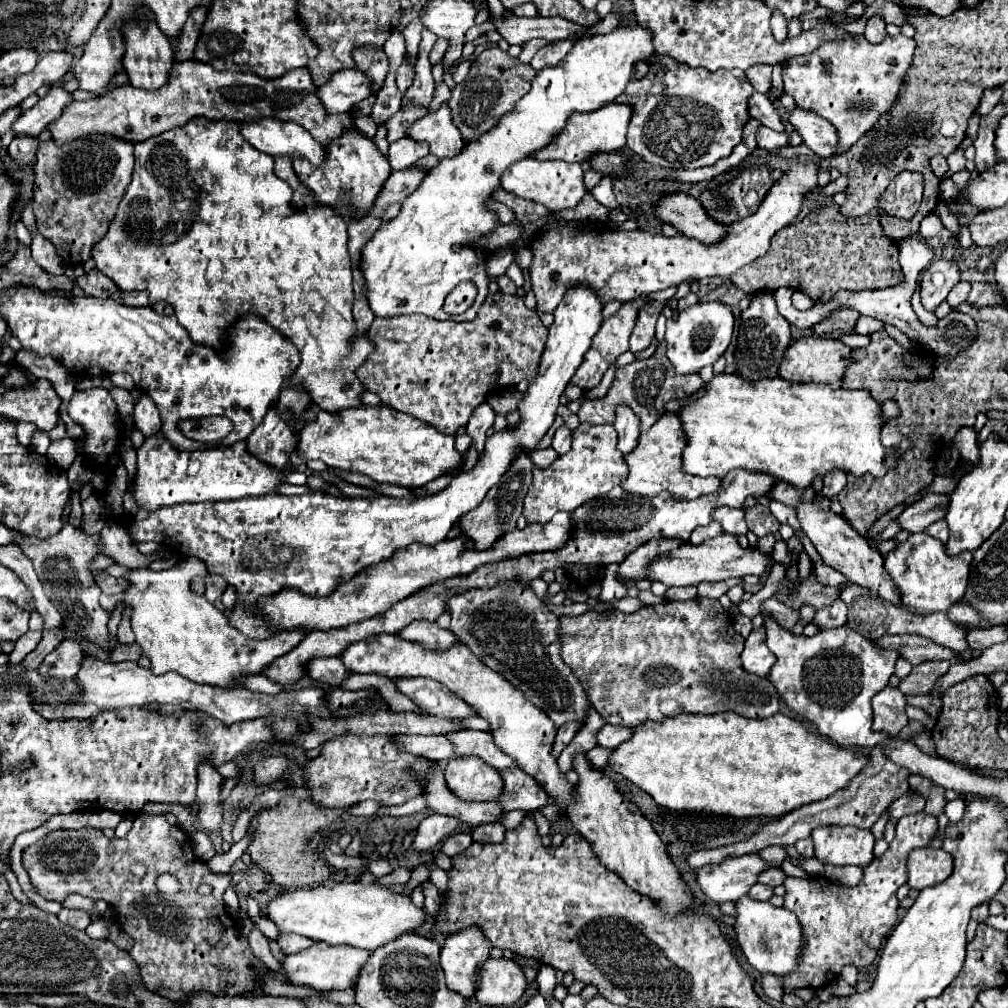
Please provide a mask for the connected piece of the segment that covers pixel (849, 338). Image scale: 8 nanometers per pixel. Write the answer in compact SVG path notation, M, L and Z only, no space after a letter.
M845 334L841 338L841 342L845 342L847 346L853 346L853 348L865 348L871 342L871 338L869 336L861 336L861 334Z

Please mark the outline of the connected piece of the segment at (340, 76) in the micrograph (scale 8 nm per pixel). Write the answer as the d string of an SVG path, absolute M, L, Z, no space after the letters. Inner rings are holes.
M347 68L337 72L325 86L321 86L319 96L329 114L349 112L351 106L373 94L371 84L373 82L369 80L369 76L363 76L361 70Z

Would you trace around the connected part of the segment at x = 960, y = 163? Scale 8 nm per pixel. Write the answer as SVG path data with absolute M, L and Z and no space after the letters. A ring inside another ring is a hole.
M957 148L951 156L947 156L947 162L949 162L949 172L947 172L947 176L951 176L953 172L959 172L959 170L963 170L965 168L965 156L963 156L963 148Z

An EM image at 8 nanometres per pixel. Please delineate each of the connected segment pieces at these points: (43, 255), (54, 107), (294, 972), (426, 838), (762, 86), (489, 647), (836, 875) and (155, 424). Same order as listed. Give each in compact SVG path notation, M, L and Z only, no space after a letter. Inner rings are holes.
M35 228L31 232L31 252L33 252L33 258L35 262L45 270L45 272L51 272L51 274L63 274L65 272L65 262L57 256L57 250L55 246L39 234L39 230Z
M53 86L45 98L41 98L33 108L21 112L21 116L13 122L15 136L39 136L49 122L61 116L63 108L71 102L71 94L61 86Z
M315 942L307 950L289 954L281 962L281 966L287 970L293 984L305 984L315 990L331 990L331 988L347 990L347 988L353 988L353 984L357 982L357 976L359 976L361 968L367 964L369 956L371 956L371 952L361 952L359 948L349 948L347 944L329 946L325 942Z
M431 814L427 816L415 832L415 838L411 842L411 850L423 852L429 848L435 848L443 838L451 836L457 830L457 820L451 816L441 816L441 814Z
M755 64L753 68L745 70L745 74L751 80L753 88L761 94L767 94L769 88L771 88L771 72L773 72L773 68L767 66L767 64Z
M501 580L493 588L473 588L449 598L447 612L451 614L451 632L463 642L477 658L481 658L489 668L505 676L515 688L523 690L527 700L541 708L553 724L559 728L567 722L585 722L587 710L591 708L587 692L581 688L573 670L561 660L561 634L559 634L559 616L553 614L547 604L519 580Z
M825 865L824 876L827 876L832 882L839 882L842 886L857 886L861 882L863 869L858 866Z
M141 392L139 402L135 404L133 418L135 418L135 428L139 428L145 436L151 436L157 430L161 430L161 418L157 412L157 404L153 404L153 400L145 396L145 392Z

